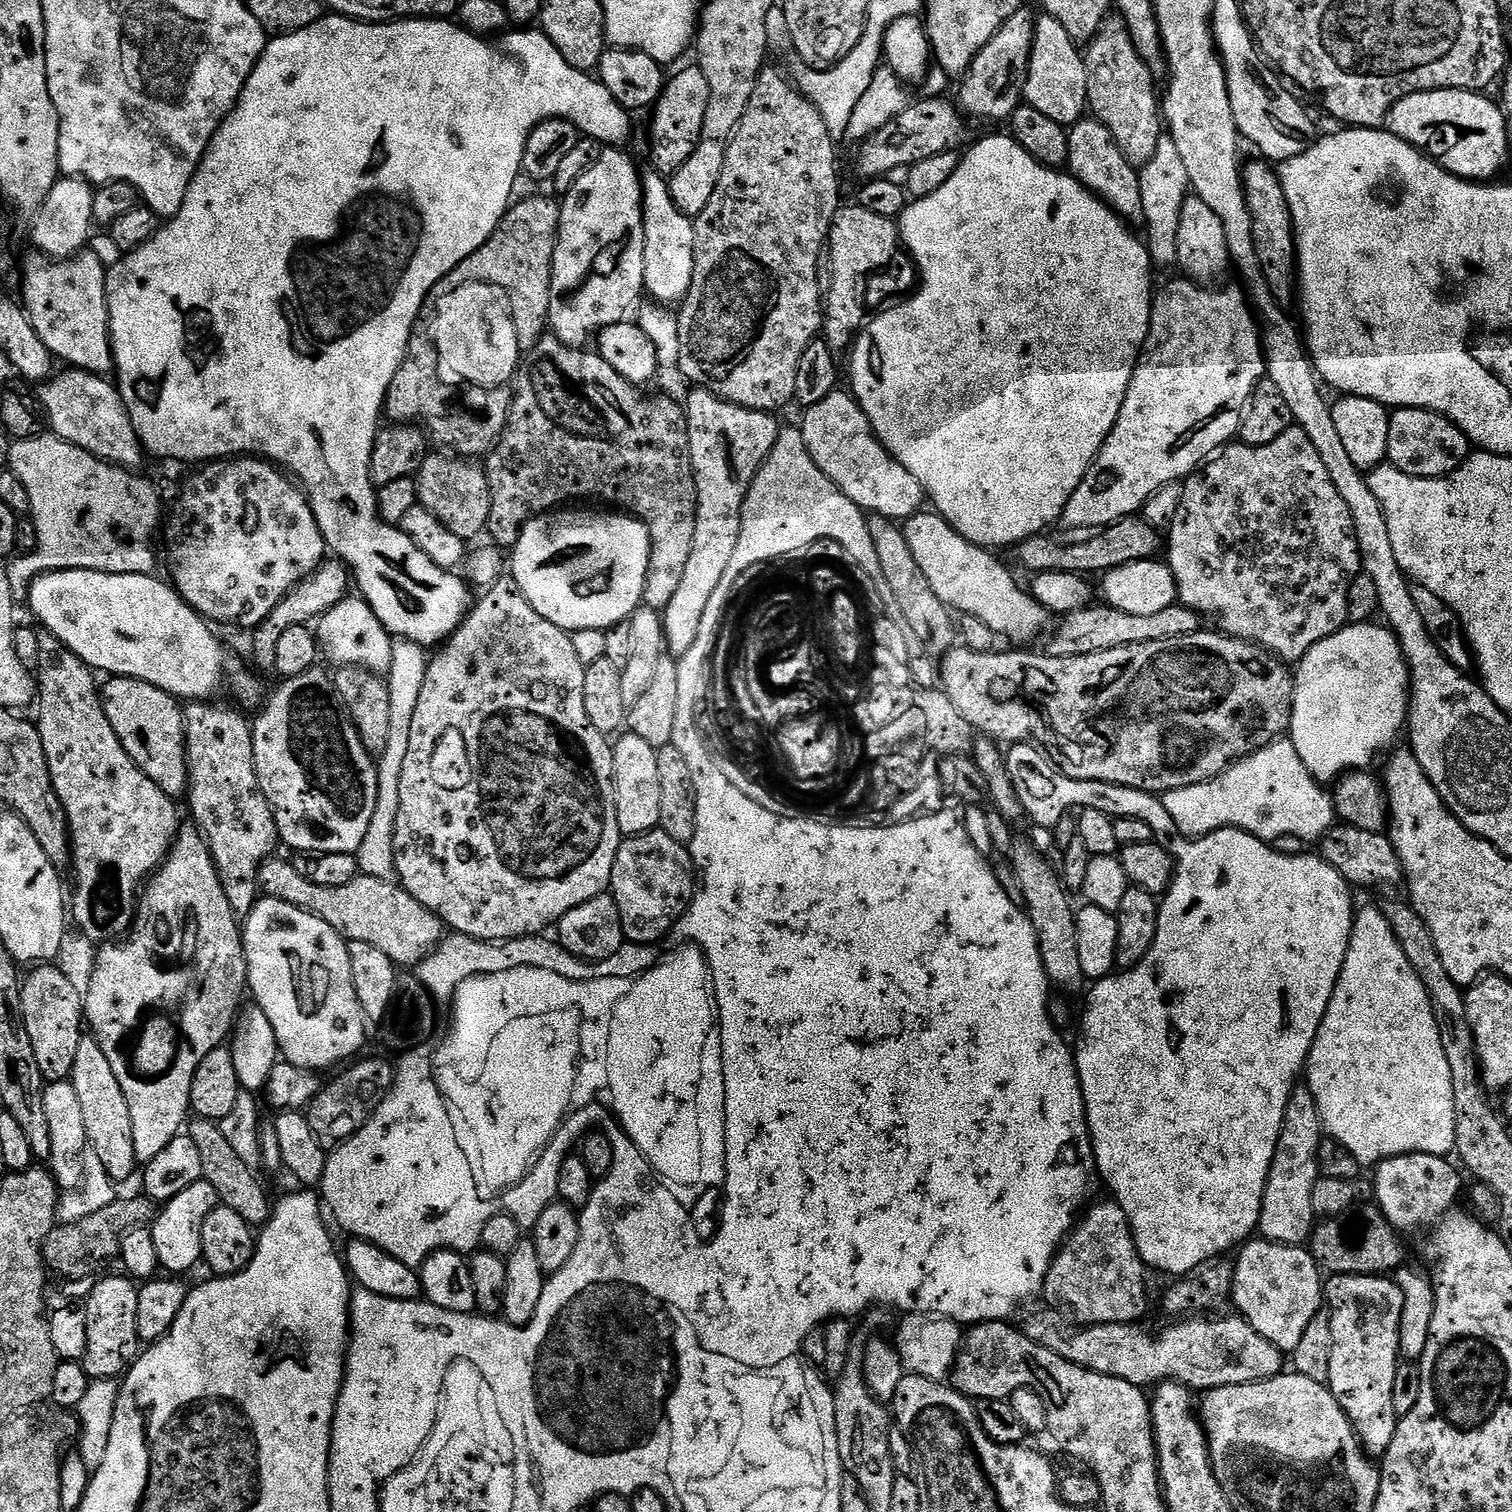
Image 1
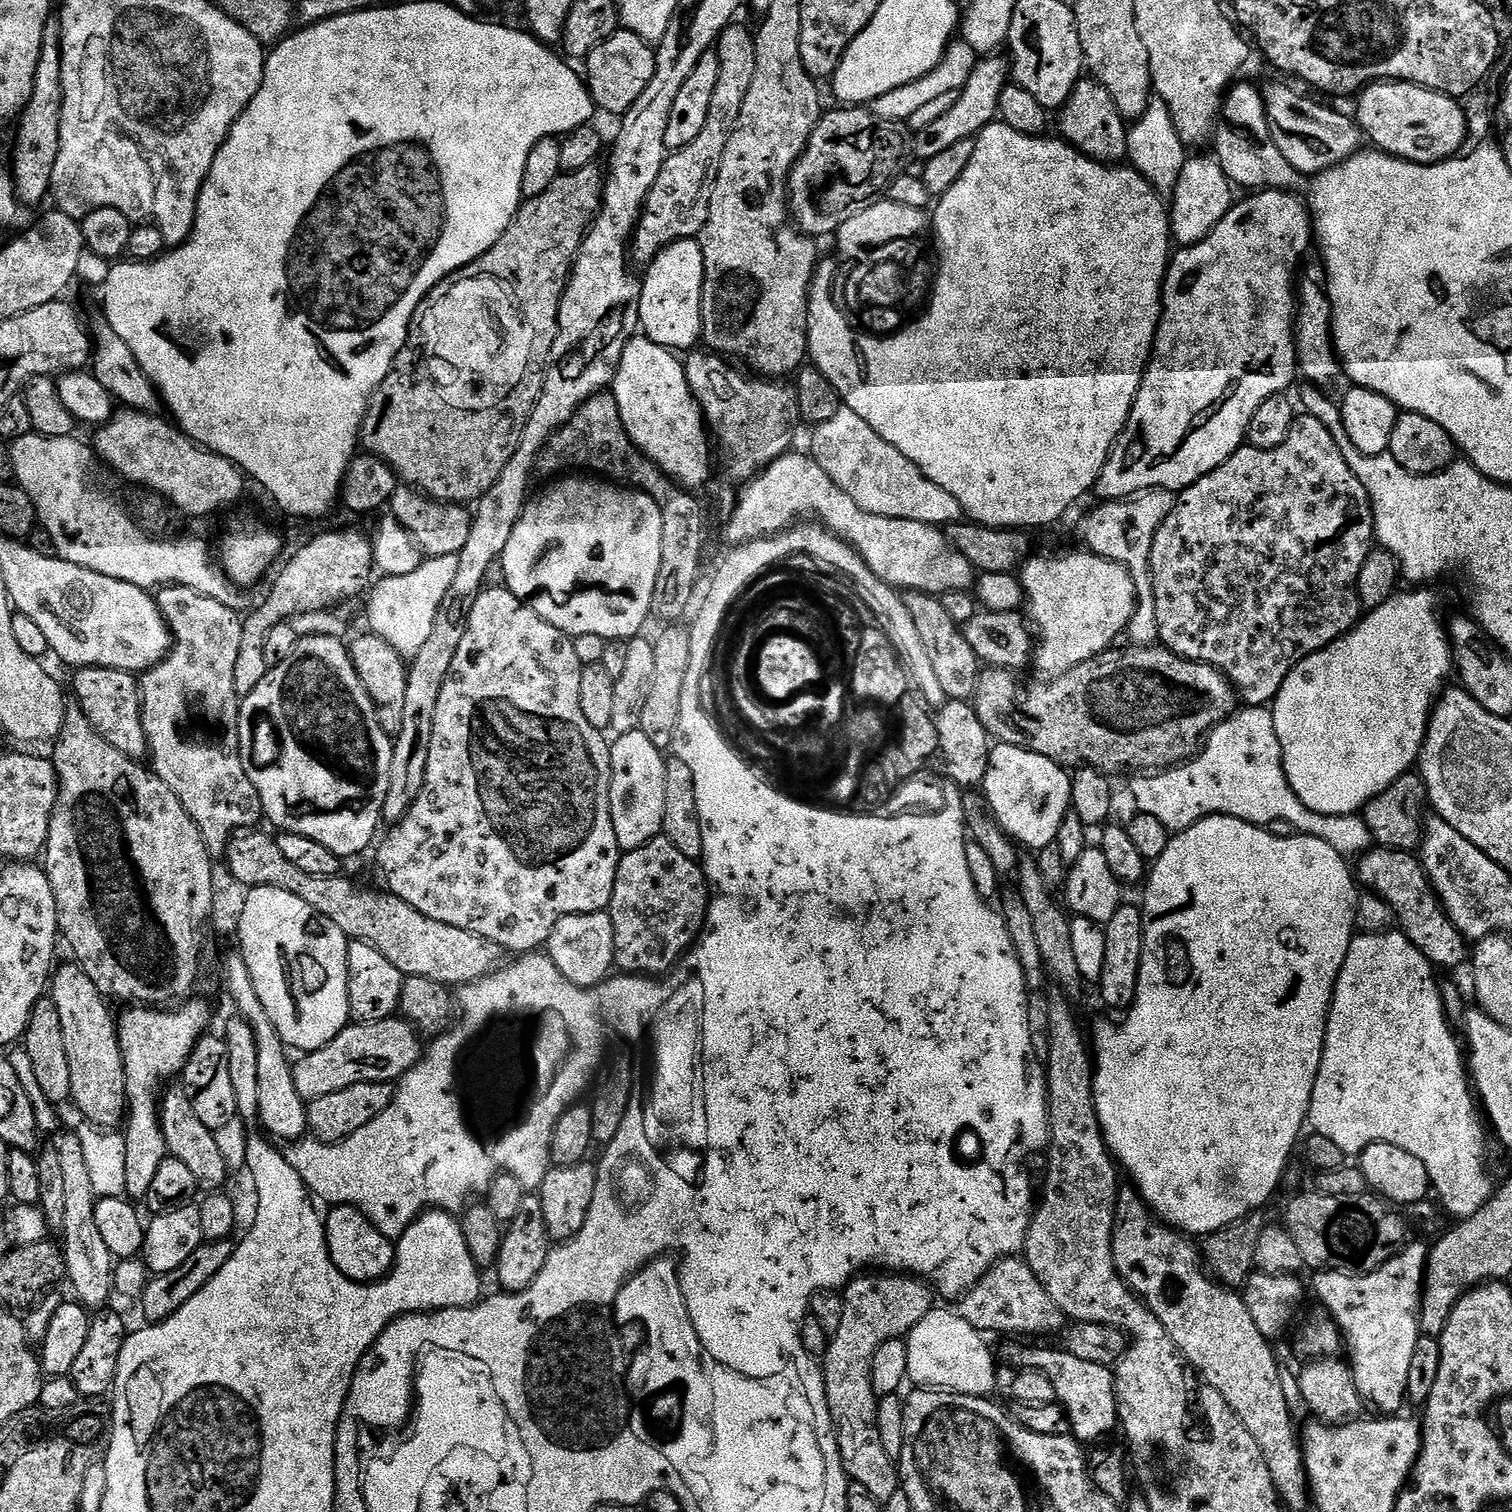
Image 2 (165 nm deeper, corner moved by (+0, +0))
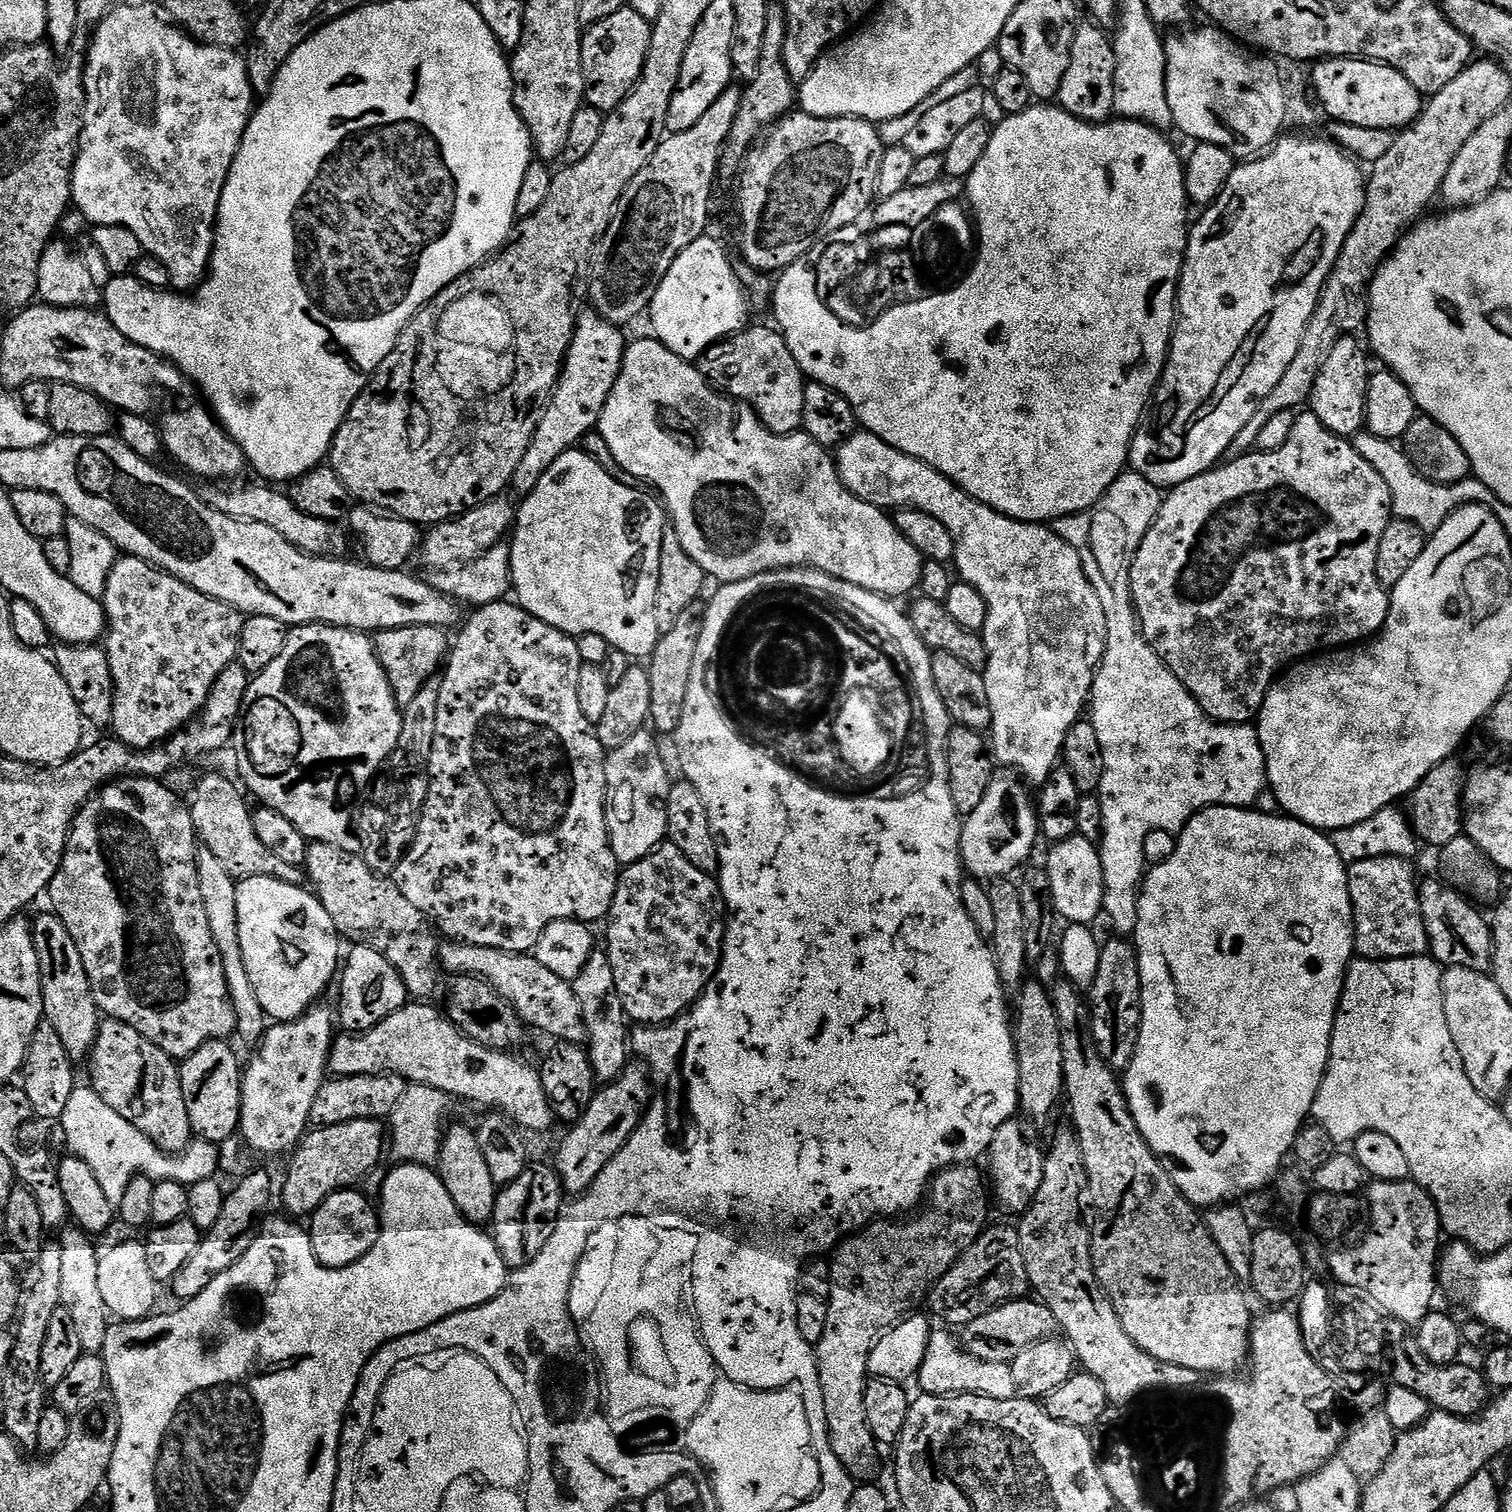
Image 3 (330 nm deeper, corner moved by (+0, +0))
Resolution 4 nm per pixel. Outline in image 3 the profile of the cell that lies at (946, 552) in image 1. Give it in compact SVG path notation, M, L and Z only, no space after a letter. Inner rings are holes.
M655 338L636 340L633 344L631 341L625 347L624 366L614 382L614 390L600 415L598 435L606 442L606 446L610 446L610 454L614 454L621 473L629 472L633 476L631 477L633 481L645 480L646 483L653 484L657 488L655 491L662 497L663 507L670 517L671 527L682 542L682 548L690 554L694 562L698 562L698 566L702 566L705 577L712 579L713 576L720 584L733 584L780 568L810 567L828 576L842 578L843 581L862 586L879 596L901 598L900 596L906 595L907 592L915 593L919 589L920 575L926 563L924 557L914 546L910 546L910 542L898 530L895 521L889 515L887 517L879 505L866 503L849 491L841 481L833 455L823 445L801 431L793 432L791 436L774 435L760 420L760 416L749 402L733 400L732 397L717 392L704 379L704 375L695 363L683 360Z

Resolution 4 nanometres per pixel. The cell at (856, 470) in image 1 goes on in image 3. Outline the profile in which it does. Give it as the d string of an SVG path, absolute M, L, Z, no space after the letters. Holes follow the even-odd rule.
M858 430L846 443L839 445L834 459L842 483L849 491L853 492L858 498L865 500L866 503L879 506L892 504L891 506L902 508L917 508L926 514L934 514L934 518L938 518L938 522L942 522L942 526L946 526L946 530L950 530L950 534L956 543L955 571L963 583L974 586L974 590L978 590L982 594L984 604L988 608L982 633L984 645L988 651L988 663L984 665L982 675L986 682L986 694L990 698L990 714L992 715L992 727L990 729L991 755L997 765L1019 774L1029 785L1039 786L1044 784L1048 775L1052 773L1053 768L1057 767L1058 761L1061 759L1064 743L1066 742L1066 730L1070 730L1070 726L1074 726L1077 720L1081 719L1083 712L1080 711L1083 708L1085 711L1086 705L1089 703L1096 670L1099 668L1100 660L1104 657L1104 651L1106 650L1106 634L1108 633L1106 630L1106 610L1102 610L1102 602L1098 598L1094 586L1086 578L1082 558L1078 554L1078 550L1074 550L1074 546L1070 546L1070 542L1063 540L1051 527L1045 526L1043 523L1029 524L1026 520L1015 520L1006 514L995 512L990 506L978 502L970 494L963 492L958 485L950 482L950 478L946 478L926 462L902 454L902 450L882 442L882 438L878 438L874 433L867 430Z

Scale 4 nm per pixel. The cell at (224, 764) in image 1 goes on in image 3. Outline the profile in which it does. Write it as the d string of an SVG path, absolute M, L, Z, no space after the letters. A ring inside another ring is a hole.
M127 554L121 555L112 567L102 603L107 632L102 647L108 654L110 674L116 687L111 731L116 731L113 732L115 739L133 750L155 748L169 736L187 729L199 716L218 674L237 659L245 613L232 604L194 590L147 560Z

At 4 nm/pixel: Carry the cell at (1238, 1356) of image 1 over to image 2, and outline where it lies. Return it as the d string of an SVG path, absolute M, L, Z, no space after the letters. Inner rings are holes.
M1001 1258L981 1280L958 1300L958 1311L970 1326L982 1334L988 1332L1029 1332L1032 1336L1063 1333L1066 1328L1064 1311L1046 1294L1042 1282L1034 1278L1028 1261L1023 1258Z

